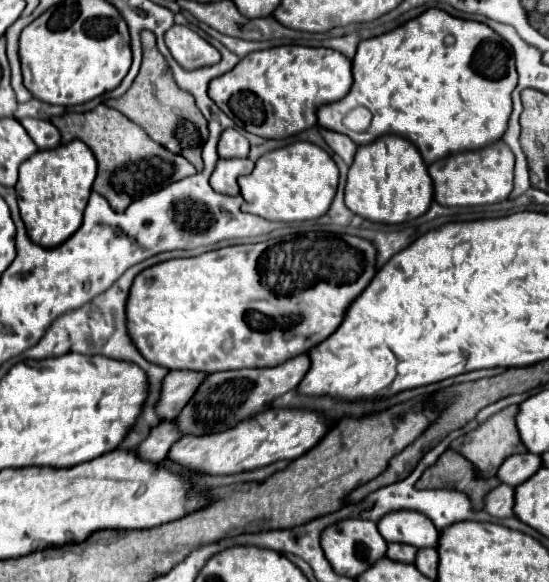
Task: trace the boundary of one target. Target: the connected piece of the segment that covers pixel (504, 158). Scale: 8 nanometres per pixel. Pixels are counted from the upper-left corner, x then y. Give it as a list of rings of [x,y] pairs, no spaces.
[[[504,141],[492,143],[490,147],[448,155],[438,163],[428,167],[428,173],[434,181],[434,199],[444,207],[474,207],[474,205],[492,205],[508,199],[514,187],[514,155]]]

